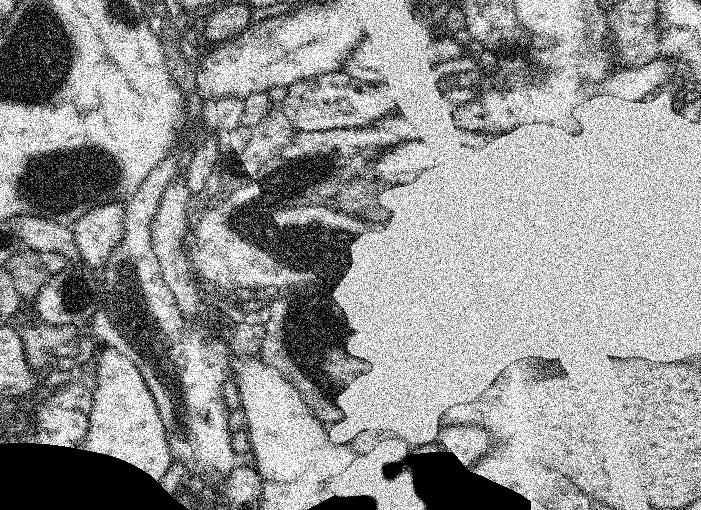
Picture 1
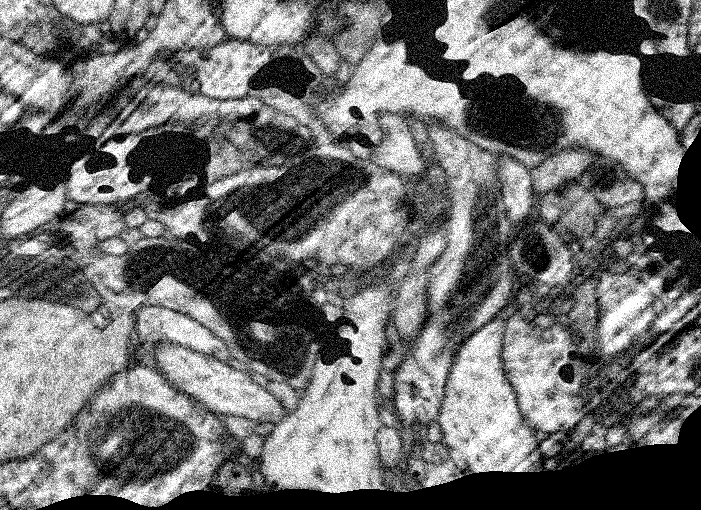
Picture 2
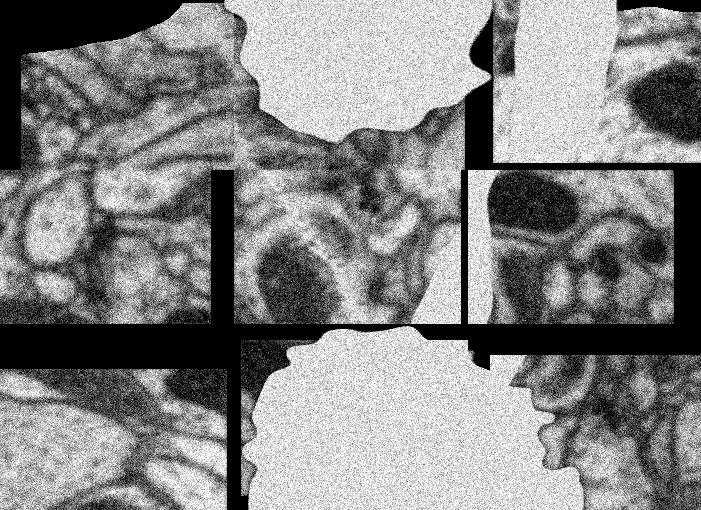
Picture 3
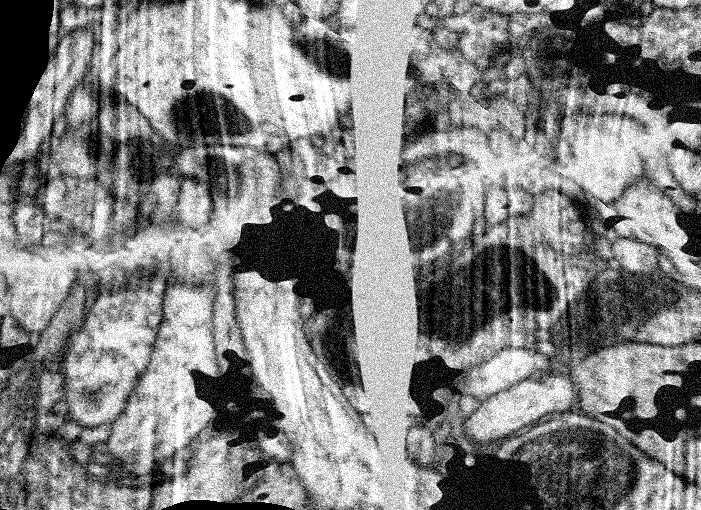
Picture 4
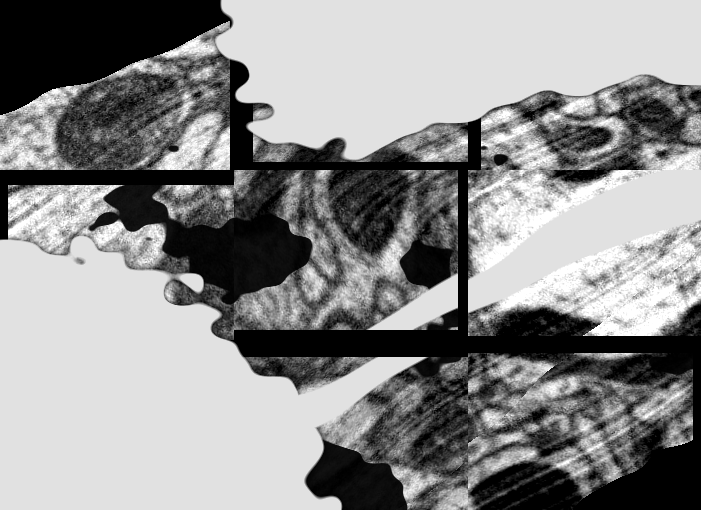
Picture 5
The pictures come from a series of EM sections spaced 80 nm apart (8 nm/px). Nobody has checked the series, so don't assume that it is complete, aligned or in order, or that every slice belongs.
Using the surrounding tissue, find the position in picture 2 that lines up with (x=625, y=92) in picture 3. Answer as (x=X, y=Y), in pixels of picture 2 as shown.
(x=470, y=15)

